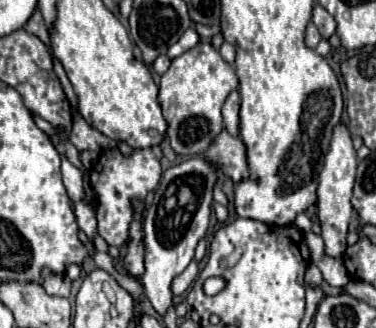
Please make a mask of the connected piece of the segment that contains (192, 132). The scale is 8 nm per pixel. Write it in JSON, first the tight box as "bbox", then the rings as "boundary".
{"bbox":[159,43,239,155],"boundary":[[[199,43],[187,53],[175,57],[159,83],[159,105],[167,121],[167,139],[177,155],[201,155],[209,149],[223,129],[221,107],[227,95],[239,85],[235,69],[225,63],[217,49],[209,43]]]}

